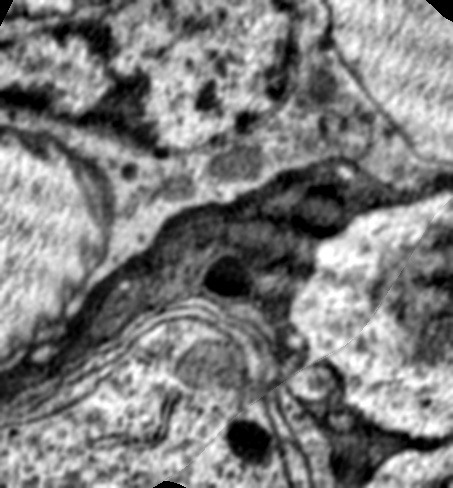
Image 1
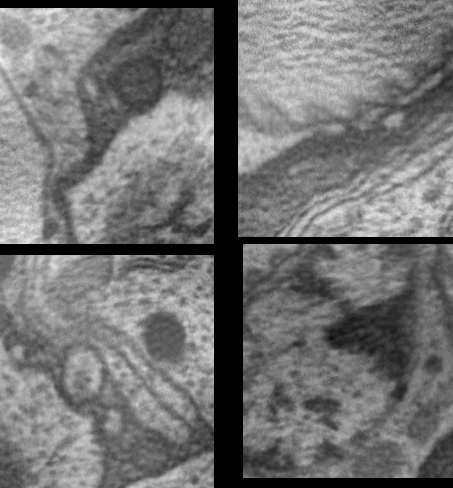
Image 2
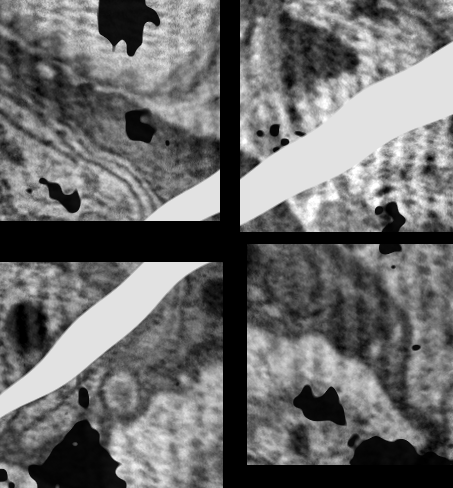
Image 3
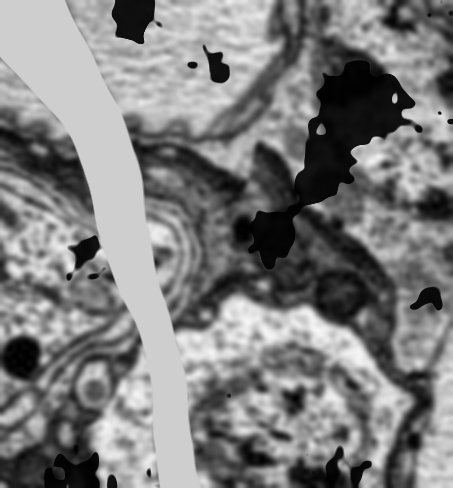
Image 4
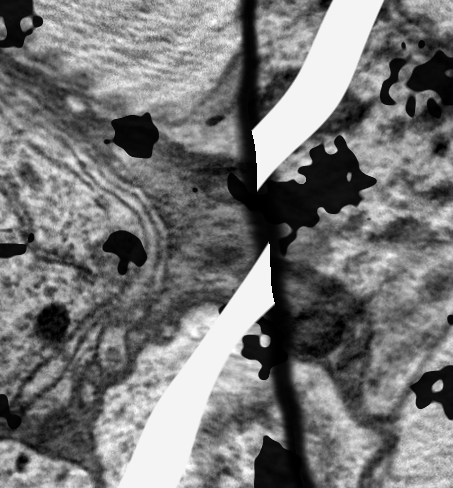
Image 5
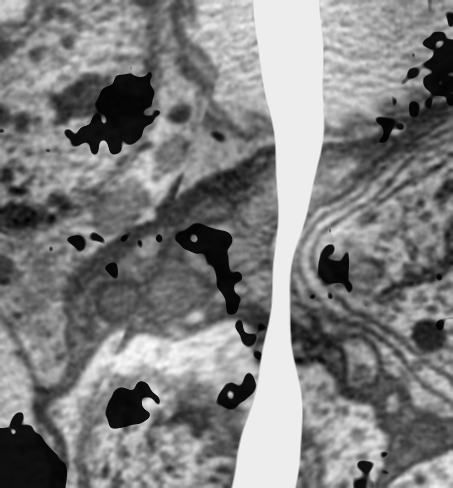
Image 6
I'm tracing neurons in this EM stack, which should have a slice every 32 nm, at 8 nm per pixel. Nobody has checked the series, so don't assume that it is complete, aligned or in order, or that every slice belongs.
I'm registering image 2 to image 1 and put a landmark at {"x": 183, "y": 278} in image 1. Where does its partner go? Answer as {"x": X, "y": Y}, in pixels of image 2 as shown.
{"x": 263, "y": 220}

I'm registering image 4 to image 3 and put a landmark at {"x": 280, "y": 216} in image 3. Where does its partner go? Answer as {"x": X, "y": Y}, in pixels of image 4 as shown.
{"x": 279, "y": 179}

